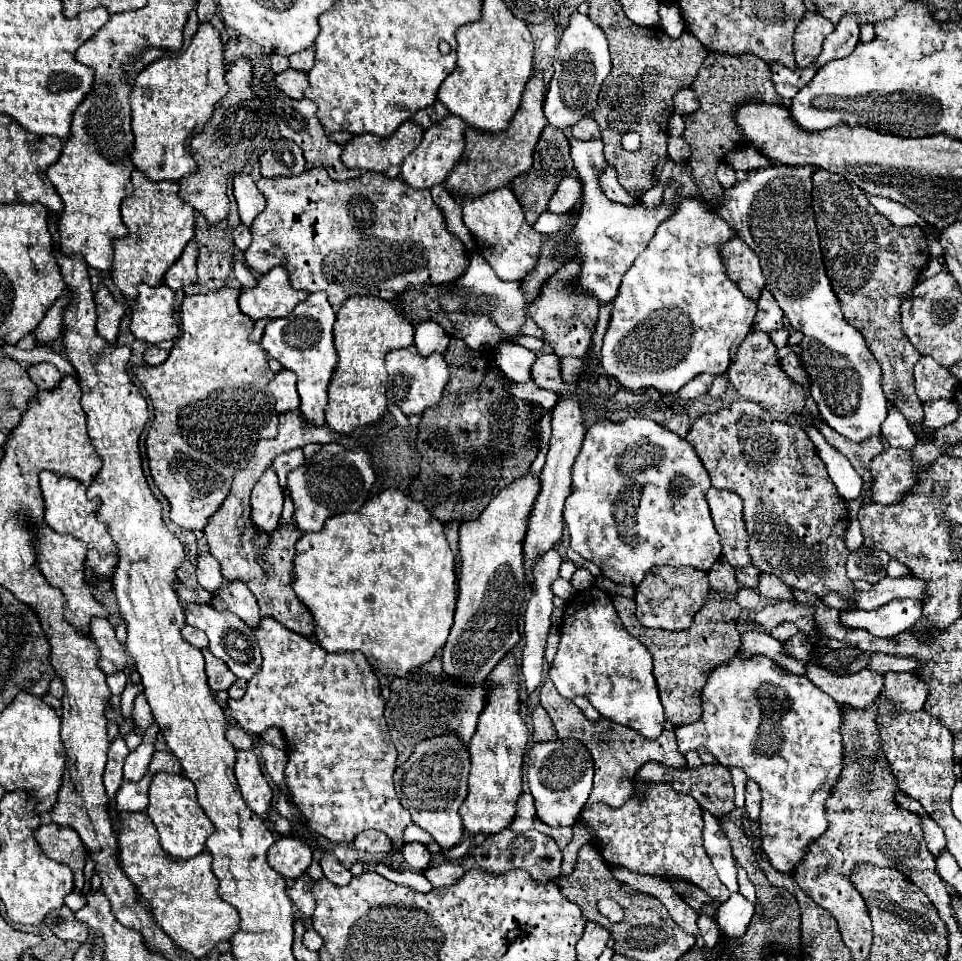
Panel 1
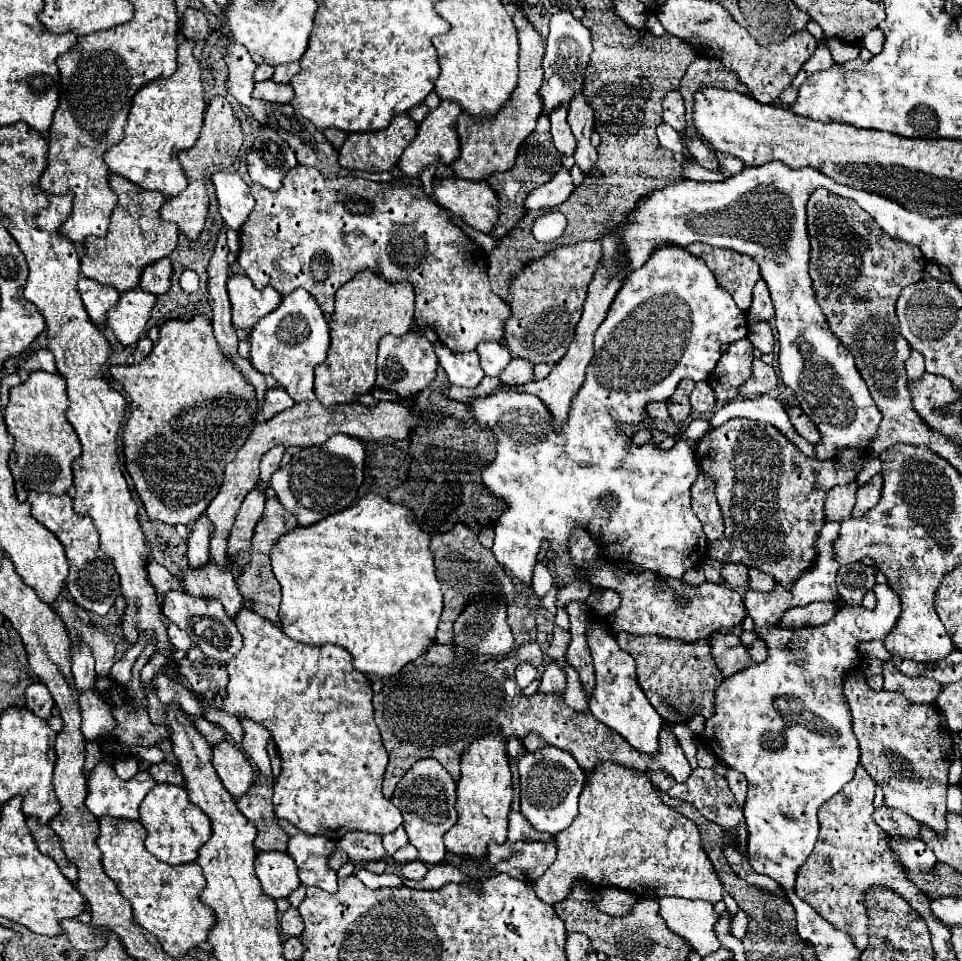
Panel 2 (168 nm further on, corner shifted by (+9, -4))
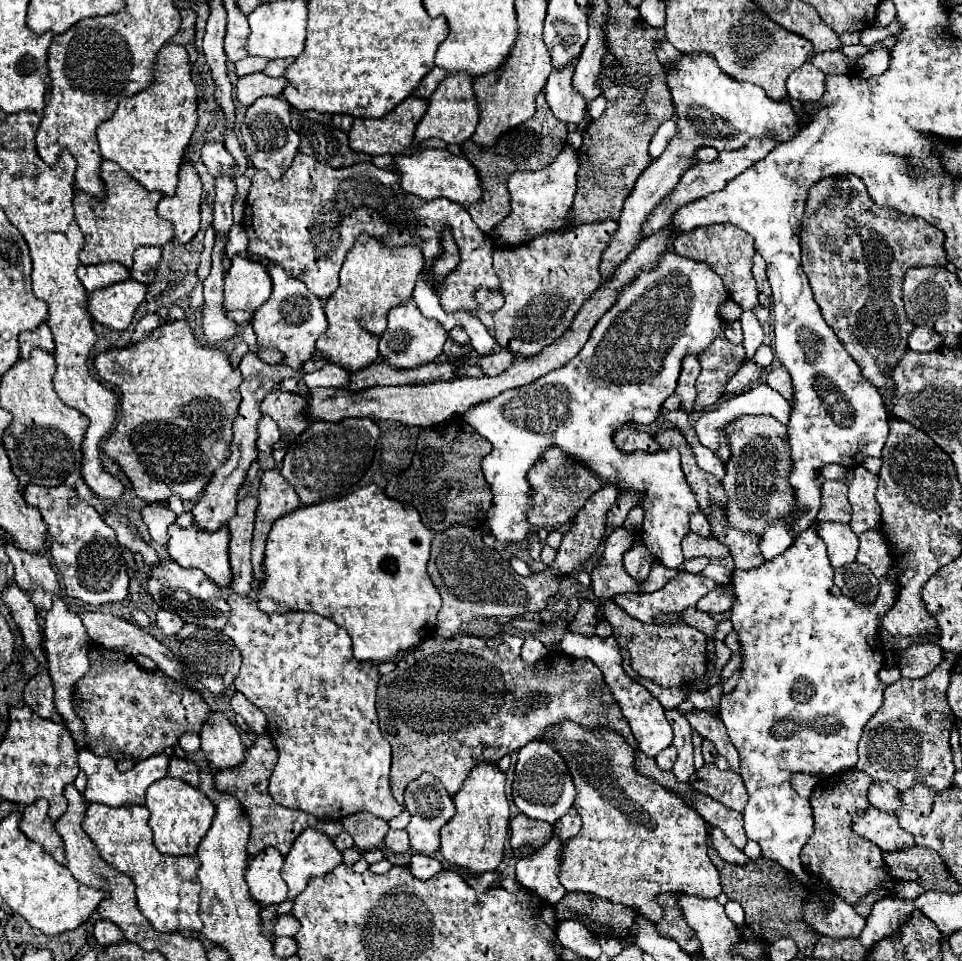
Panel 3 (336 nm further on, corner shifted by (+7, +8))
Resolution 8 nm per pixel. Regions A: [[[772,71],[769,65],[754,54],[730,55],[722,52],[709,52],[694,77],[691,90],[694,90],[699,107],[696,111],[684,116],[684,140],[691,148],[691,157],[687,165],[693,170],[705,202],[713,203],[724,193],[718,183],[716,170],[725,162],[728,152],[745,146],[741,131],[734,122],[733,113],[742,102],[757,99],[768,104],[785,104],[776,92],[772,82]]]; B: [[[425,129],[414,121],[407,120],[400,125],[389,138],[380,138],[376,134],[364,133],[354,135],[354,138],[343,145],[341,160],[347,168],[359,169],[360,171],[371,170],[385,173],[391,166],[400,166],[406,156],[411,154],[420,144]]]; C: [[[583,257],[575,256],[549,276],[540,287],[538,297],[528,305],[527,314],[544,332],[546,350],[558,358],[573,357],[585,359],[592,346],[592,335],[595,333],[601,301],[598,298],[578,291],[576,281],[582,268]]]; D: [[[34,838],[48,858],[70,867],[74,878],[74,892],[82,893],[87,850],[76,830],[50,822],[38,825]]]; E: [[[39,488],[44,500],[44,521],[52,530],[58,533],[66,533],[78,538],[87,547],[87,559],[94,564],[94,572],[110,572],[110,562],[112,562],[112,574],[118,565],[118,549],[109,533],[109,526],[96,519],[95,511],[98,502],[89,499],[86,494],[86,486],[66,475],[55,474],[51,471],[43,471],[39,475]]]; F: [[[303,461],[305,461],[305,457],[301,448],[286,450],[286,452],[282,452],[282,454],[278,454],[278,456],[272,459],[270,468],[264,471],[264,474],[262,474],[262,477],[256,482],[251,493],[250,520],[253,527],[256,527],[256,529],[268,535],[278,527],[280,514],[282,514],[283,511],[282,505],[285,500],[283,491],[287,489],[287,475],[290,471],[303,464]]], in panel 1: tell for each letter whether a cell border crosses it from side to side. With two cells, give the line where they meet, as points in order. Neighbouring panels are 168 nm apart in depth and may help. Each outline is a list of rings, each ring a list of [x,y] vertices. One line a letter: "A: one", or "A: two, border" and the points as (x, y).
A: one
B: one
C: one
D: one
E: one
F: two, border (270, 468), (277, 476), (277, 483), (282, 491)

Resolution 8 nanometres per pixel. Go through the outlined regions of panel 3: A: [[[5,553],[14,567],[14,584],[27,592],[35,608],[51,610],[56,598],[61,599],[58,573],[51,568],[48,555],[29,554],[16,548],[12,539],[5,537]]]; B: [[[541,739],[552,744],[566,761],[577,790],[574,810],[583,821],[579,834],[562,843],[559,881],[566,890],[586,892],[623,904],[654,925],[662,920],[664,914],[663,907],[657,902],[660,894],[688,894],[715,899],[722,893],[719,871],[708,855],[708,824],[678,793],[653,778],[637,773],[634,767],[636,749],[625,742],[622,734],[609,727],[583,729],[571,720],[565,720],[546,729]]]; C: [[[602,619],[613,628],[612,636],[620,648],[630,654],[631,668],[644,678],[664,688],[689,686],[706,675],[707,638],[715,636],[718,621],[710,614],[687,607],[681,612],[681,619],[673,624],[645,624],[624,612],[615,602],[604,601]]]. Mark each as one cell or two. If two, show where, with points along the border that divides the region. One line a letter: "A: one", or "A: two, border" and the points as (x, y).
A: one
B: one
C: two, border (681, 618), (685, 623), (702, 631), (708, 637)

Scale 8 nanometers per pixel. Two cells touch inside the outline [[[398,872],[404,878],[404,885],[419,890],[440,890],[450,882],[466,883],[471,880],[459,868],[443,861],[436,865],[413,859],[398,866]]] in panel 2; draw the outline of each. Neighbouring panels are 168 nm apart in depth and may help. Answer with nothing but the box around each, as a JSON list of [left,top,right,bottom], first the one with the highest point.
[[398,859,429,879],[404,861,471,890]]

